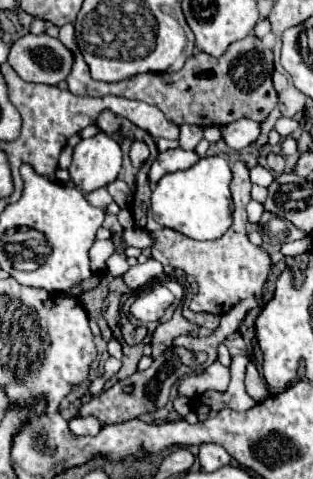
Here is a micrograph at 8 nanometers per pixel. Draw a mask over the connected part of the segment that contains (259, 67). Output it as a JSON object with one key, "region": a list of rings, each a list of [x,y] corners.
{"region":[[[72,23],[60,29],[58,39],[75,55],[72,73],[66,79],[68,89],[74,95],[88,95],[88,97],[116,95],[126,99],[138,99],[148,105],[156,105],[166,115],[166,119],[178,127],[184,123],[198,125],[198,127],[210,127],[210,125],[224,127],[238,119],[252,119],[262,123],[270,115],[270,111],[278,105],[278,95],[272,85],[274,57],[272,57],[272,51],[268,51],[256,35],[248,35],[232,43],[232,47],[228,47],[228,51],[218,59],[204,51],[198,51],[186,59],[180,71],[142,73],[118,83],[102,83],[90,77],[90,69],[77,47],[75,28]]]}

